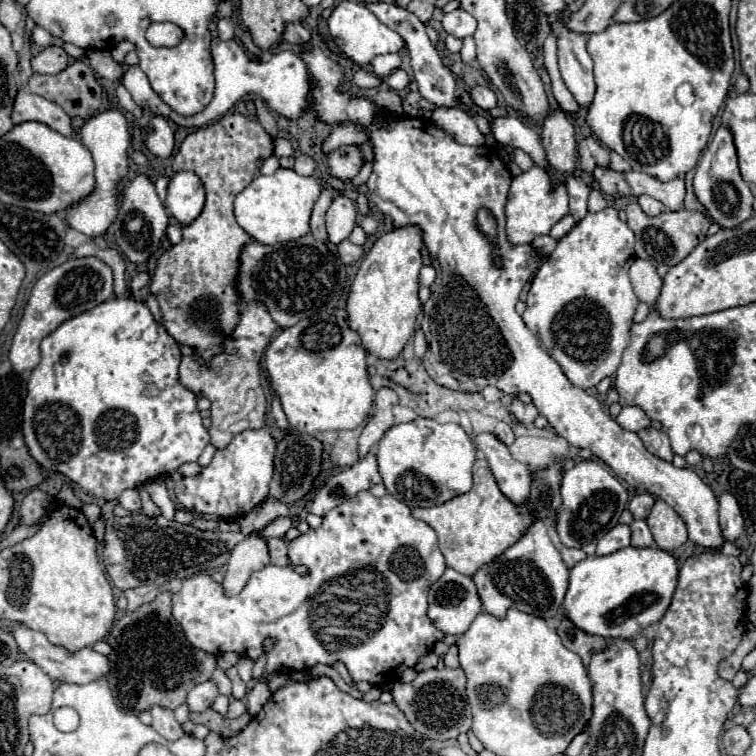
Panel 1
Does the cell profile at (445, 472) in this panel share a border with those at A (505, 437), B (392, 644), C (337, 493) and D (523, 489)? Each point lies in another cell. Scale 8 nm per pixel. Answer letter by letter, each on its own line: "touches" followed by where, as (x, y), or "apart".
A: apart
B: touches (399, 500)
C: touches (377, 466)
D: touches (475, 446)

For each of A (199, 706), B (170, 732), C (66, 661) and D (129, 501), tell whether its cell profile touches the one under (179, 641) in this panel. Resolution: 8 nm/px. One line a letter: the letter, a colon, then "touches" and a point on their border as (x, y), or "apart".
A: touches (194, 686)
B: touches (161, 706)
C: touches (108, 665)
D: apart

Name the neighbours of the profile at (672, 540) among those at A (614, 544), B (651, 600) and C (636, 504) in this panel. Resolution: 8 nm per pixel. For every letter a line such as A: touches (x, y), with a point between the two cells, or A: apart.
A: apart
B: touches (663, 550)
C: touches (651, 508)

